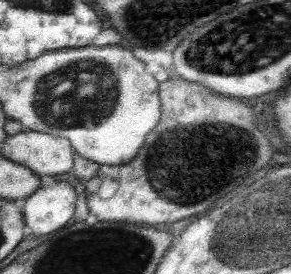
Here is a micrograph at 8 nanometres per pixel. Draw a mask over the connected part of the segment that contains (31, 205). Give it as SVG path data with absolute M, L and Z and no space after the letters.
M57 178L55 184L38 188L26 198L21 211L24 223L33 236L49 234L71 218L75 206L75 192L71 185Z

